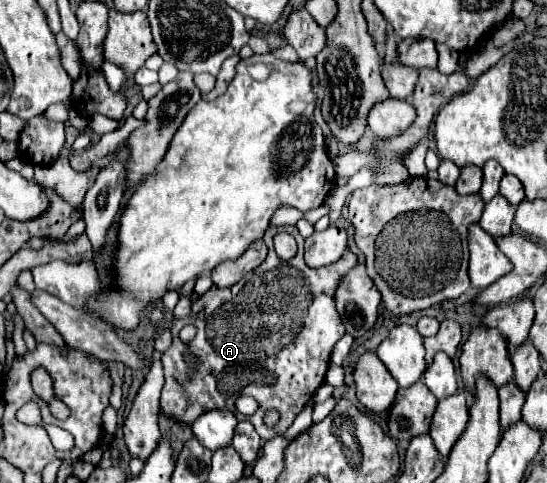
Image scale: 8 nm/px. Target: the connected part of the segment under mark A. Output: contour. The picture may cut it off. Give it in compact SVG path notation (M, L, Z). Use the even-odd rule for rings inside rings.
M270 226L264 234L264 242L268 246L268 258L258 268L250 270L230 288L212 286L192 304L192 312L186 318L176 318L170 326L172 346L162 354L166 382L160 404L162 410L178 422L192 424L204 410L222 408L230 410L238 420L252 422L260 438L270 440L280 436L294 422L324 382L332 348L344 336L344 324L334 306L334 294L340 280L356 266L358 258L354 252L346 250L338 262L326 268L310 268L304 262L304 240L294 226ZM280 230L292 230L292 236L298 240L298 254L290 262L280 260L272 246L272 236ZM202 308L206 308L206 314L198 318ZM186 324L198 328L196 338L188 344L178 338L180 328ZM186 352L198 360L196 372L190 372L184 362ZM242 394L258 400L260 408L256 414L244 416L236 410L234 402ZM268 410L280 412L280 420L274 428L264 424Z

